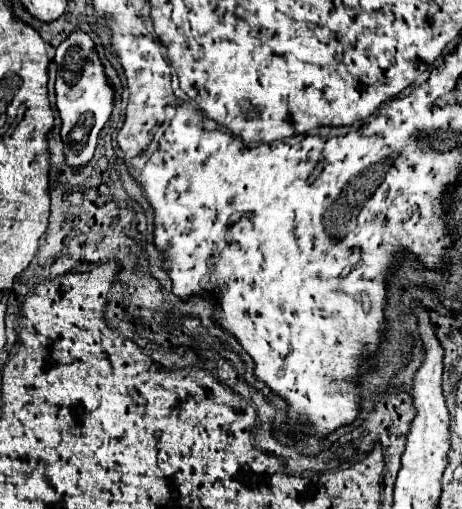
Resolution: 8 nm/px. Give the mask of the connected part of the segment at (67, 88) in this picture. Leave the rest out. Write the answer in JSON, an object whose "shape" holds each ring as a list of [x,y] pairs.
{"shape":[[[75,28],[59,46],[55,52],[55,64],[57,64],[57,82],[55,82],[55,106],[61,116],[61,138],[65,142],[65,158],[67,164],[73,168],[79,168],[87,164],[95,152],[97,136],[101,128],[107,124],[109,114],[113,110],[113,98],[115,90],[105,74],[103,62],[99,60],[95,42],[91,36]]]}

